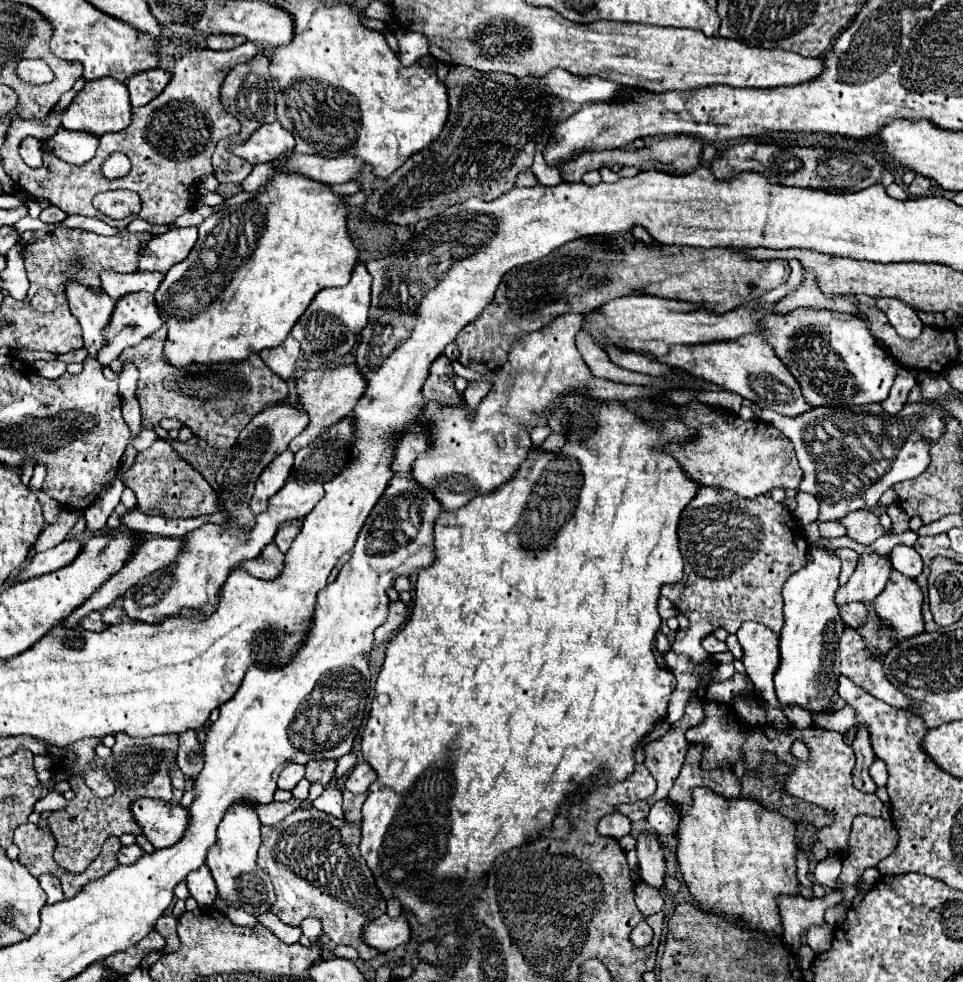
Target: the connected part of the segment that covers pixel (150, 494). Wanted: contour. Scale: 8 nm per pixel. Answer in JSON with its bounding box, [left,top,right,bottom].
[120,439,218,519]

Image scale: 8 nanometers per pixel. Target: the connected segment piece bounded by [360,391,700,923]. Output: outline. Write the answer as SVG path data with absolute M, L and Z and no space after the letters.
M566 391L564 397L562 397L564 405L568 407L568 411L574 415L574 413L582 413L582 411L590 411L592 419L594 421L594 431L588 439L576 435L576 433L570 433L566 437L566 445L554 453L554 451L544 451L542 447L532 447L530 453L528 453L528 459L518 467L518 471L514 473L514 477L510 481L506 481L504 485L500 485L498 489L494 489L492 493L482 493L482 495L476 495L472 501L468 501L464 507L456 509L456 511L442 511L440 517L436 519L434 523L434 563L428 567L428 569L418 569L418 579L416 579L416 597L414 597L414 605L412 605L412 613L410 613L410 619L406 621L406 625L392 637L392 641L388 643L386 647L386 659L384 659L384 665L380 669L380 675L378 675L378 681L376 681L376 695L374 695L374 701L372 701L372 709L370 709L370 717L368 717L368 723L366 723L366 729L362 733L361 741L361 753L364 759L376 769L378 773L378 779L370 785L368 789L368 799L362 807L362 841L360 841L360 853L362 857L366 859L368 867L372 869L374 877L376 877L376 885L378 889L382 889L384 897L390 899L390 897L396 897L400 899L400 903L406 907L406 909L414 909L414 915L418 917L420 923L428 923L428 921L434 921L438 917L444 915L444 907L442 905L428 905L426 899L422 897L426 893L426 889L440 881L440 879L464 879L466 885L472 885L476 883L492 865L492 861L500 855L500 853L506 853L508 849L514 849L516 845L522 845L526 843L528 837L532 839L538 839L538 831L550 827L554 815L556 815L556 809L562 805L562 801L574 793L580 785L588 787L590 781L592 781L592 775L596 773L604 773L612 779L624 779L628 775L632 775L634 771L634 749L636 745L642 741L642 737L658 723L666 717L666 707L668 707L668 701L670 701L670 695L676 687L676 679L672 673L668 673L666 669L658 667L656 659L654 659L654 653L652 653L652 641L662 625L662 619L658 615L658 599L660 599L660 589L662 585L666 583L678 583L682 579L682 553L680 553L680 547L678 547L678 521L680 521L680 513L684 511L684 507L692 501L692 497L696 497L700 485L690 479L684 469L680 467L680 463L666 455L662 449L670 443L686 443L690 439L696 437L696 431L686 427L678 417L668 417L664 419L662 423L664 425L656 425L652 421L646 421L644 417L640 417L636 411L636 405L632 401L612 401L612 399L596 399L592 395L588 395L586 391L580 393L580 391Z

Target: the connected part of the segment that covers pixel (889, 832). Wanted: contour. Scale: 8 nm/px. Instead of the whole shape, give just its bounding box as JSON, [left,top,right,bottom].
[840,815,898,885]

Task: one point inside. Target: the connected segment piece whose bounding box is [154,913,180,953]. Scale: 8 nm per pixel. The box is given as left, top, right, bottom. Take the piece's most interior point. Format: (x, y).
(166, 926)

